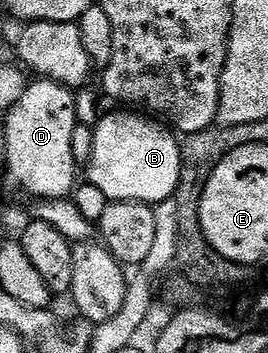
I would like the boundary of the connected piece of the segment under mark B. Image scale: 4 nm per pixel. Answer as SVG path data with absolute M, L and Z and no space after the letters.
M117 110L101 115L99 123L93 127L95 136L94 152L86 167L87 183L101 188L109 201L145 202L151 206L171 201L176 194L181 178L181 154L179 139L165 124L149 115L133 110Z

